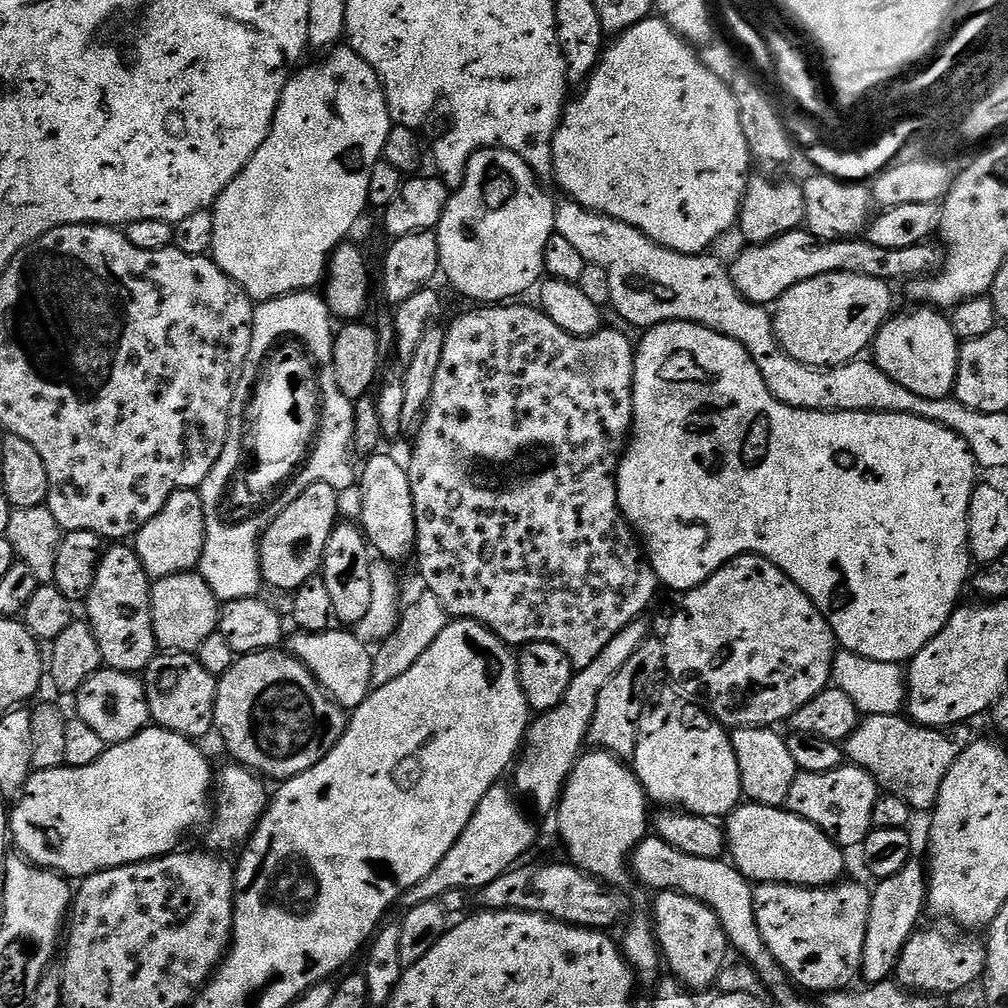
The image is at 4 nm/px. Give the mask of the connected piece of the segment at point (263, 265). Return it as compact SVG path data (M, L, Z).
M337 46L321 60L324 60L321 64L316 64L313 68L301 67L289 76L282 90L282 98L276 107L272 129L270 134L266 134L266 142L258 146L254 158L250 158L250 162L246 162L246 166L237 174L234 182L230 182L226 190L222 190L222 194L211 209L214 218L214 242L210 255L218 267L231 280L241 284L246 294L256 302L275 300L278 296L289 296L291 292L307 292L315 289L325 279L328 261L336 252L336 247L351 237L348 235L355 230L360 215L366 210L369 211L370 174L374 174L374 166L383 157L387 136L393 127L392 116L388 112L388 103L384 93L384 84L380 80L380 75L370 66L370 62L363 60L351 46Z

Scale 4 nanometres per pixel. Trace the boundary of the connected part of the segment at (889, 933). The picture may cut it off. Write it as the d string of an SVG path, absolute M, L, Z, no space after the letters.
M913 858L898 874L879 881L871 889L870 918L866 918L866 946L862 946L860 972L865 985L889 979L898 966L898 958L906 942L918 930L920 915L926 912L928 902L928 873L925 865Z

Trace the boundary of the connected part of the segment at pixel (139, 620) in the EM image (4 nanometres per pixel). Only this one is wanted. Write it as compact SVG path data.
M114 544L101 556L84 607L104 664L116 672L141 673L158 654L153 616L150 614L151 585L151 577L146 574L133 547Z

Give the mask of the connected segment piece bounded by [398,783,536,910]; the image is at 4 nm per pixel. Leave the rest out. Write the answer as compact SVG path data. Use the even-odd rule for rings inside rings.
M503 783L495 784L483 796L482 802L478 802L478 810L474 810L474 818L466 822L466 830L462 830L458 842L450 846L450 854L438 862L436 869L425 880L406 890L400 897L398 904L402 906L401 909L407 910L422 902L439 900L451 888L479 890L490 886L494 878L517 867L527 857L524 855L536 844L536 828L528 821L527 814L516 805L517 797L504 787Z

